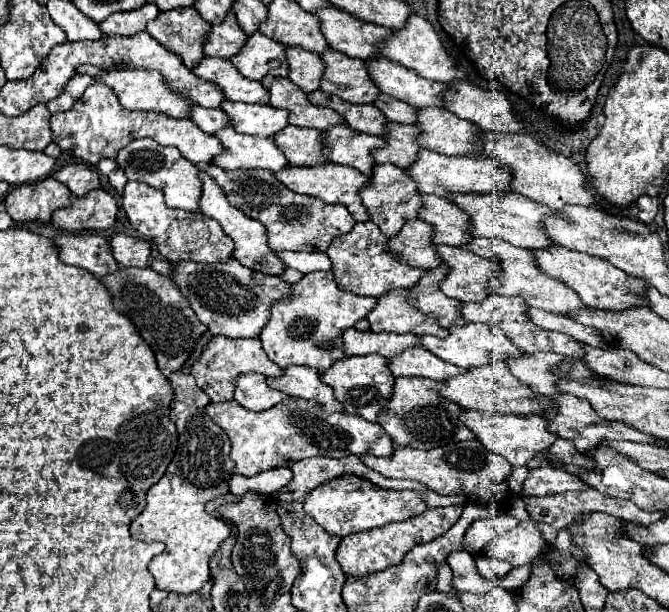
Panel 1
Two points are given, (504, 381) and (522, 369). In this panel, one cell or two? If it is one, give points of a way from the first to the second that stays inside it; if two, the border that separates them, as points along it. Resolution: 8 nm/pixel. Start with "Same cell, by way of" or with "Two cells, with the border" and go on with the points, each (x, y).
Two cells, with the border (505, 361), (510, 372), (520, 382), (525, 383), (536, 394), (549, 397)

